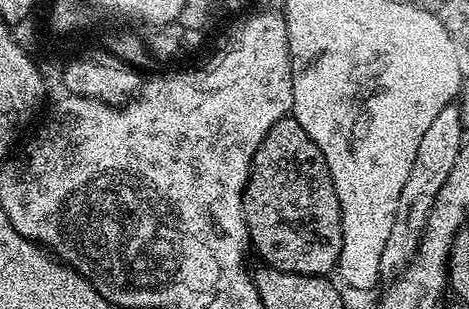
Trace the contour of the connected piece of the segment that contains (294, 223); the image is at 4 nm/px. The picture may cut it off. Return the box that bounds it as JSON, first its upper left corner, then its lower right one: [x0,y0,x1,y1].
[242,118,342,276]

